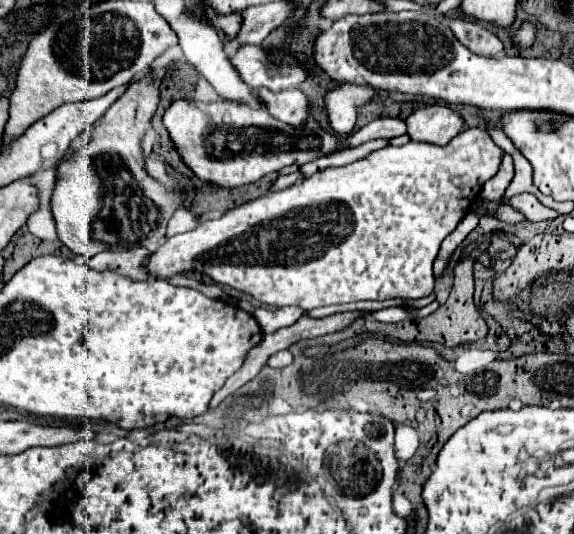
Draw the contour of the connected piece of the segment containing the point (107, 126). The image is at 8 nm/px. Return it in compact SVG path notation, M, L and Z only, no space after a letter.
M151 77L137 81L135 85L131 85L131 87L127 89L127 93L125 93L119 101L115 101L115 105L111 105L111 109L109 109L109 111L99 119L99 123L91 129L91 139L89 139L87 143L83 143L83 145L77 145L77 147L75 147L75 153L71 155L71 159L69 159L69 161L63 161L63 163L59 165L59 169L57 169L57 179L55 179L55 185L53 185L53 191L51 191L51 211L53 211L55 223L57 223L59 239L61 239L73 253L77 253L77 255L89 259L89 257L93 257L93 255L99 253L99 251L125 251L125 249L131 249L131 247L145 247L145 249L153 251L153 249L159 245L159 239L165 237L165 225L167 225L169 217L173 215L173 205L171 205L169 199L165 197L163 185L157 183L153 177L147 175L147 171L145 171L145 157L143 157L143 149L141 149L143 137L145 137L145 135L149 133L149 129L151 129L151 117L153 117L157 105L159 105L159 85L155 85Z

